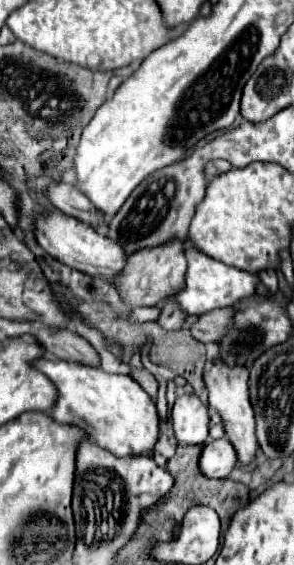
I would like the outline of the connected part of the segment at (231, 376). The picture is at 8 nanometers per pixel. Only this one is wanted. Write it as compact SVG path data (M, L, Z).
M213 359L205 367L203 381L209 389L209 405L217 407L217 411L221 413L227 439L235 447L239 463L247 465L259 453L259 443L255 439L255 413L253 413L253 407L251 407L251 401L249 401L249 383L247 383L249 381L249 369L243 367L243 365L229 367L221 359Z

